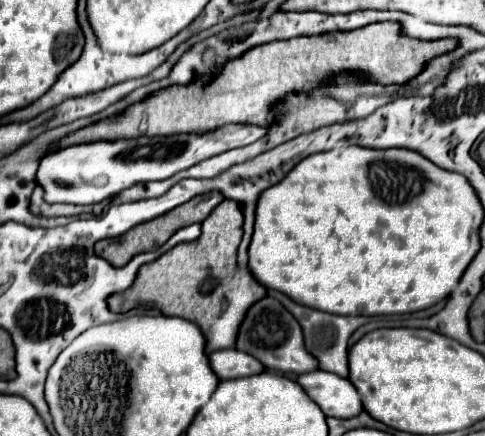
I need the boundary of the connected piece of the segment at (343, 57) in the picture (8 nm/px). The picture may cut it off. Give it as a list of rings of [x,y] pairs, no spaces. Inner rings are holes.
[[[396,22],[368,24],[350,32],[330,32],[320,36],[298,36],[292,40],[280,40],[256,46],[244,56],[228,62],[224,70],[208,86],[170,86],[160,90],[146,100],[128,108],[128,112],[96,122],[66,136],[60,146],[84,144],[92,140],[132,140],[140,136],[174,136],[176,132],[212,132],[224,124],[256,124],[266,126],[272,114],[272,106],[282,100],[288,92],[300,92],[316,88],[324,76],[338,74],[342,70],[356,70],[372,76],[380,84],[404,84],[414,78],[424,64],[456,48],[456,40],[434,40],[422,42],[400,36]],[[266,110],[266,116],[264,116]],[[172,112],[172,128],[170,128]]]

